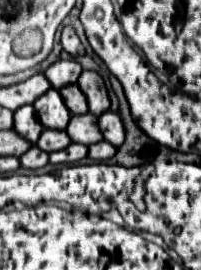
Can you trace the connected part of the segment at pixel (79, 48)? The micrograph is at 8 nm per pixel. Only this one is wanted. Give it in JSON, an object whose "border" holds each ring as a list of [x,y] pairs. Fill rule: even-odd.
{"border":[[[65,26],[65,28],[63,28],[63,34],[61,34],[61,44],[63,44],[63,48],[65,48],[71,56],[75,56],[75,58],[85,54],[85,46],[81,44],[81,40],[79,40],[77,32],[73,30],[73,26]]]}

